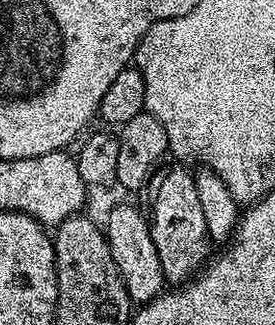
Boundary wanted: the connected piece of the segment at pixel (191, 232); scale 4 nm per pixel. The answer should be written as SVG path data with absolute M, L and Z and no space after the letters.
M173 165L177 166L160 167L159 174L162 174L162 178L153 190L153 203L150 204L149 210L147 209L147 219L151 240L155 242L155 252L159 256L159 264L163 266L166 283L184 284L190 281L207 261L207 235L203 207L199 204L199 192L195 188L193 174L185 171L188 169L184 165Z

